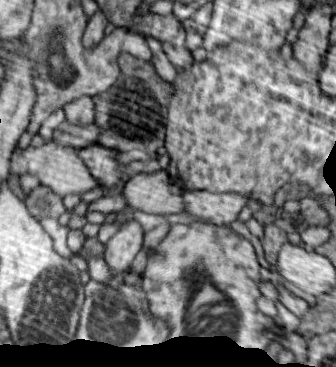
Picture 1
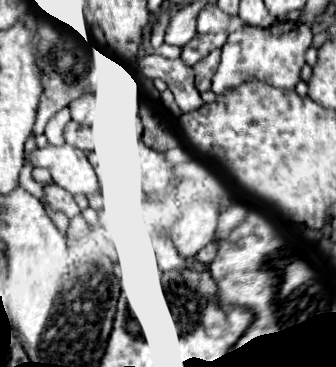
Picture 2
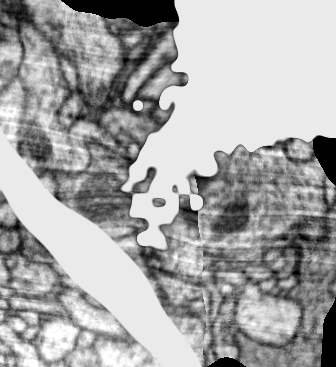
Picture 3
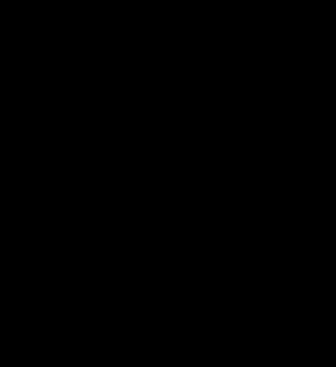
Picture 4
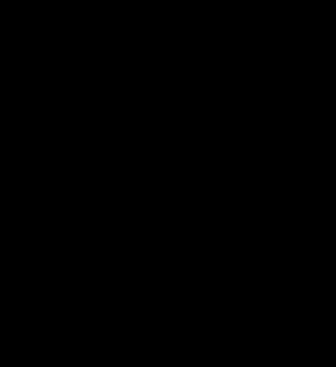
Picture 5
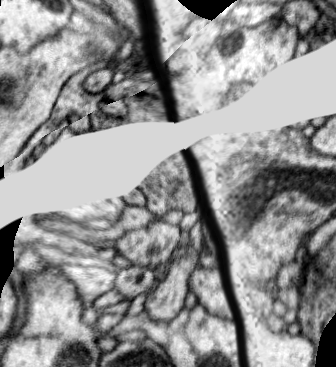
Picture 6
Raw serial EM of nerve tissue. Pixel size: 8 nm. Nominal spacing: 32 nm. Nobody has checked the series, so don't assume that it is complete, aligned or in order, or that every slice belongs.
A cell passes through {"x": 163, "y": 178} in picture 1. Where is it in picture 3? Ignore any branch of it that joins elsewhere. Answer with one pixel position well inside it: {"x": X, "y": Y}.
{"x": 104, "y": 321}

